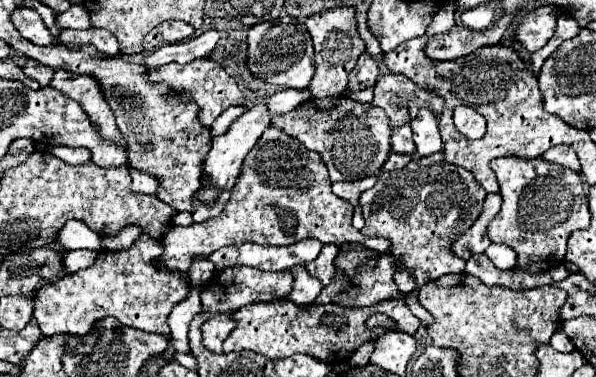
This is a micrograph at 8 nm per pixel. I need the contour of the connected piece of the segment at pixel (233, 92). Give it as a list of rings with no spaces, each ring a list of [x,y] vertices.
[[[195,59],[187,65],[179,63],[167,63],[159,69],[149,69],[147,79],[151,83],[165,83],[169,87],[167,99],[171,97],[187,97],[199,105],[199,123],[205,127],[211,127],[211,123],[217,119],[219,113],[223,113],[231,105],[245,105],[245,97],[235,83],[235,79],[213,59]]]

